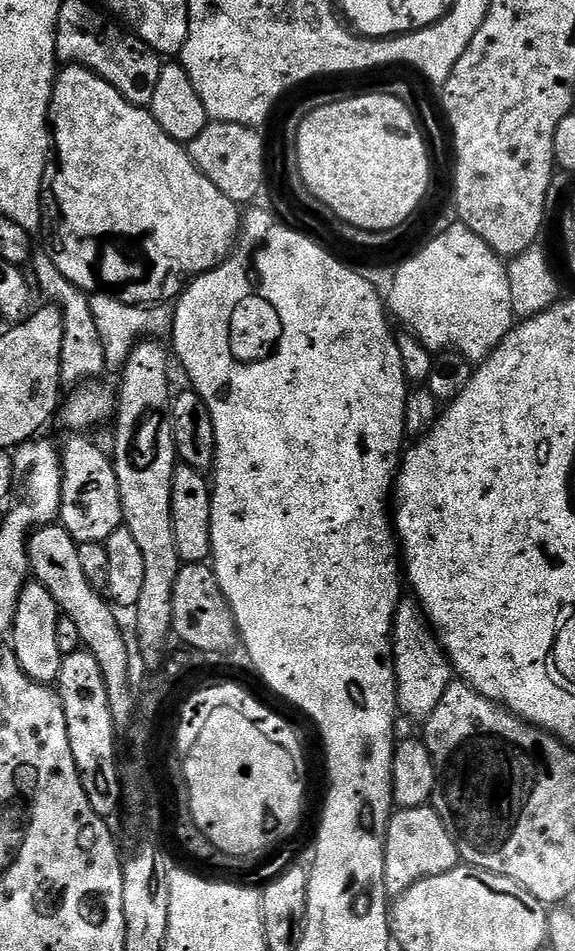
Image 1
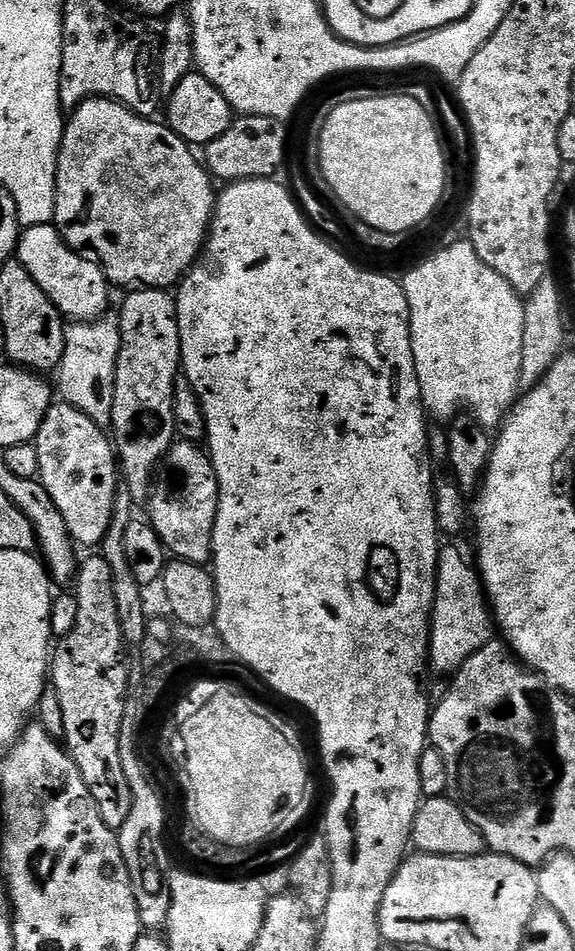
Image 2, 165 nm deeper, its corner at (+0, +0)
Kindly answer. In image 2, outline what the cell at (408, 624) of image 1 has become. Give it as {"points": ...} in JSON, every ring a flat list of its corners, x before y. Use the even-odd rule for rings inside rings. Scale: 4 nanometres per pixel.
{"points":[[441,547,436,562,436,593,432,599,428,626,427,663,430,668,436,672,455,674,466,658,482,650,493,639,492,632,494,636,494,624,486,611,486,596,473,567,471,570,458,549]]}

